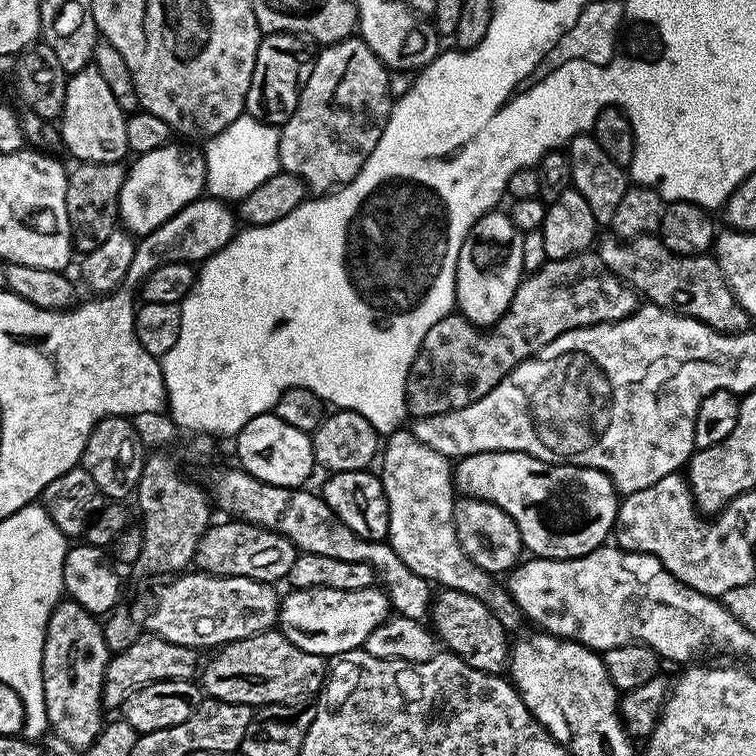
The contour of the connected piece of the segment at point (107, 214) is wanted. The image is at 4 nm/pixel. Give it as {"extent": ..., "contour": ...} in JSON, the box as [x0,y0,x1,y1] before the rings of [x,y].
{"extent":[66,162,128,254],"contour":[[[80,162],[76,169],[68,172],[68,185],[66,186],[66,214],[70,218],[72,231],[72,246],[77,253],[83,254],[95,250],[112,232],[117,231],[119,214],[119,191],[126,181],[128,169],[121,162]]]}

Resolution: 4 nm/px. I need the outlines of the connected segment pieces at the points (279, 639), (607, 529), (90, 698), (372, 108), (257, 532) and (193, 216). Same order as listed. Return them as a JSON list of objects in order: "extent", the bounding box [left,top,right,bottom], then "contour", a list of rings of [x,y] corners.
[{"extent":[198,630,329,706],"contour":[[[278,630],[235,640],[209,656],[212,657],[205,664],[203,661],[198,676],[203,691],[213,700],[253,706],[290,704],[315,697],[323,688],[329,669],[325,657],[298,650],[298,646]]]},{"extent":[454,452,621,560],"contour":[[[479,452],[459,457],[454,464],[454,485],[461,497],[485,500],[501,508],[518,526],[521,545],[541,560],[582,558],[595,548],[605,547],[604,539],[609,539],[616,527],[621,502],[612,479],[602,470],[577,468],[575,464],[547,464],[521,452]]]},{"extent":[42,599,109,750],"contour":[[[61,599],[44,631],[42,690],[47,727],[53,728],[58,739],[77,750],[89,748],[106,723],[104,675],[109,659],[101,621],[78,606],[78,602]]]},{"extent":[278,34,394,194],"contour":[[[353,34],[346,40],[327,45],[321,52],[324,53],[321,56],[319,53],[313,59],[310,78],[306,78],[306,86],[302,86],[294,114],[290,114],[290,118],[280,128],[278,142],[281,169],[302,178],[305,189],[312,194],[335,192],[355,178],[366,158],[370,158],[374,146],[378,146],[378,138],[382,138],[382,130],[394,103],[394,96],[388,93],[389,69],[384,67],[374,50],[370,50],[370,46],[366,46],[359,35]]]},{"extent":[195,518,298,585],"contour":[[[228,518],[225,524],[213,523],[202,534],[196,550],[195,567],[212,576],[250,578],[263,584],[275,585],[276,580],[287,581],[290,566],[294,566],[298,549],[290,538],[275,528],[249,524],[244,520]]]},{"extent":[127,198,238,285],"contour":[[[199,198],[174,214],[173,217],[158,226],[148,236],[137,243],[134,250],[134,262],[130,262],[127,283],[139,285],[154,270],[166,262],[203,262],[213,256],[222,246],[232,241],[238,231],[238,220],[225,201],[213,198]]]}]

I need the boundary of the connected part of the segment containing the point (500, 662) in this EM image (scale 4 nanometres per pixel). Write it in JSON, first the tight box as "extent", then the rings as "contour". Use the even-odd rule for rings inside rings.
{"extent":[430,588,510,674],"contour":[[[450,588],[437,591],[431,602],[430,624],[439,643],[448,644],[447,651],[474,666],[474,670],[500,674],[509,667],[510,634],[475,596]]]}

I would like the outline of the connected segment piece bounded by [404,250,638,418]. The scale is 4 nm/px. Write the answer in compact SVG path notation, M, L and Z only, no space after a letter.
M595 251L565 260L547 259L540 269L521 279L510 306L491 328L481 330L465 316L449 314L426 330L426 338L408 371L404 399L408 411L419 418L462 410L462 406L486 398L514 366L531 360L554 338L575 328L625 320L637 307L636 289L615 276Z

